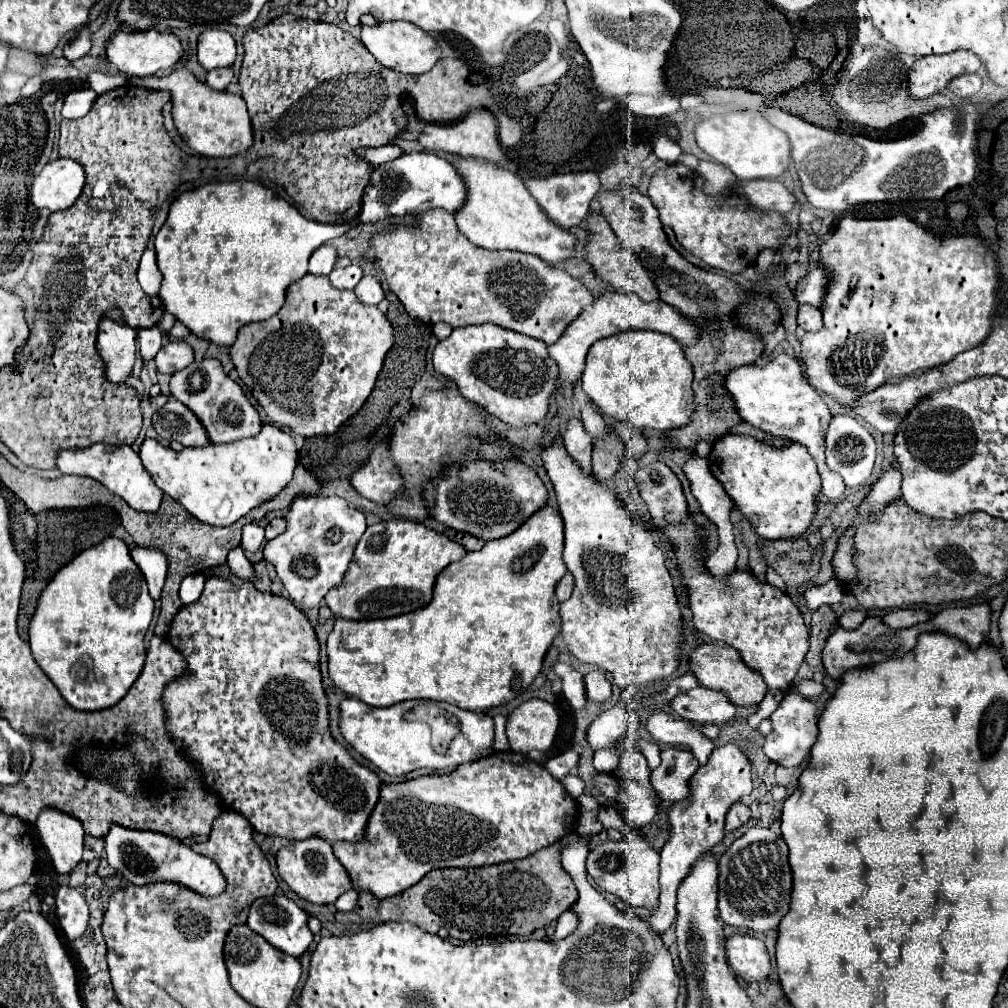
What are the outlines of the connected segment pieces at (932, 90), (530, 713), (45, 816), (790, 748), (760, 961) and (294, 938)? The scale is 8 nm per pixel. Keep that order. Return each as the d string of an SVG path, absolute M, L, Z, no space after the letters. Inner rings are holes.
M950 52L942 56L924 56L916 60L908 72L908 96L924 100L940 94L948 84L966 72L980 70L980 60L972 52Z
M540 698L520 704L506 724L508 744L514 752L528 754L530 750L550 750L554 744L560 718L556 708Z
M44 808L36 820L40 842L46 846L58 874L68 874L82 860L84 826L74 816Z
M788 690L782 702L778 704L778 708L772 712L770 720L772 720L772 732L766 736L766 742L762 748L764 754L780 766L800 766L808 758L810 748L814 746L818 736L816 704L810 698L798 694L796 690Z
M734 934L726 940L726 960L730 970L748 984L764 982L772 970L764 942L748 934Z
M272 896L272 898L260 898L250 906L250 914L248 914L248 922L246 922L256 934L260 934L262 938L266 938L274 948L278 948L280 952L300 958L308 946L314 940L314 934L308 928L308 914L298 908L292 900L288 900L286 896Z

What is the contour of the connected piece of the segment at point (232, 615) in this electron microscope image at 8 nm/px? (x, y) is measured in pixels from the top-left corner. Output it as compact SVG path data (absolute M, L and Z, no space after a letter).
M208 576L202 596L196 602L186 604L178 610L178 614L174 616L172 626L164 638L186 660L186 672L182 676L174 678L164 690L164 696L162 696L162 700L164 700L162 704L164 704L164 712L166 712L164 726L166 726L168 736L172 740L176 740L184 758L188 762L196 764L196 768L200 770L204 790L216 794L220 798L220 804L226 810L240 812L252 824L252 828L264 836L282 836L282 838L290 838L290 840L300 840L300 838L318 834L318 836L326 838L328 842L360 840L362 832L364 832L364 824L378 800L380 778L370 768L360 764L342 744L338 744L330 732L328 696L324 692L322 674L320 674L320 666L318 666L318 650L320 648L318 648L316 632L314 632L310 620L304 616L304 612L300 608L296 608L294 602L288 600L286 596L264 594L252 582L234 584L222 576Z

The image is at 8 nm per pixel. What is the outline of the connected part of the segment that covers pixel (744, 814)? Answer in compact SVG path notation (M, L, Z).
M744 802L732 804L732 808L728 810L728 816L726 816L726 832L740 828L742 824L748 822L748 818L750 818L750 808Z

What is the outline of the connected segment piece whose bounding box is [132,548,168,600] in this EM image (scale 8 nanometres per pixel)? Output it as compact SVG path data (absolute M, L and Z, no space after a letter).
M134 548L132 550L132 560L142 570L142 574L144 574L146 582L148 582L150 596L154 600L158 600L160 592L162 592L164 576L166 576L166 564L168 564L164 560L164 554L156 552L154 548Z

